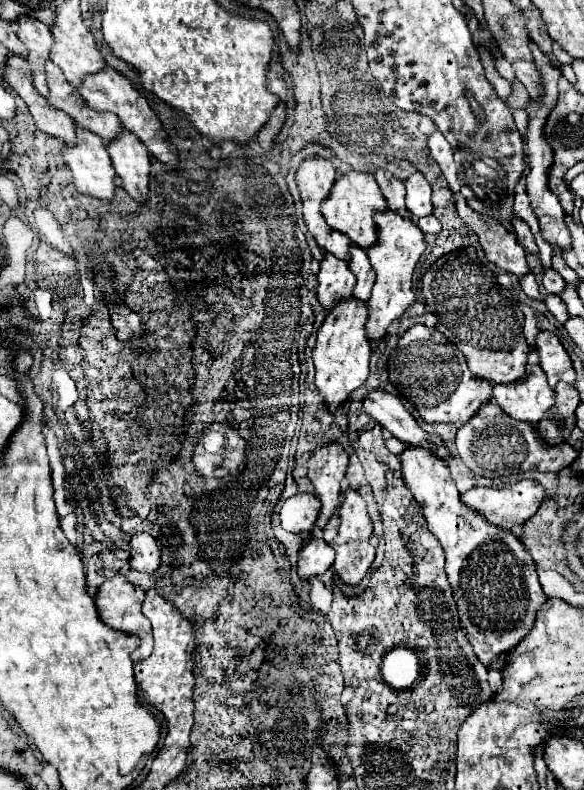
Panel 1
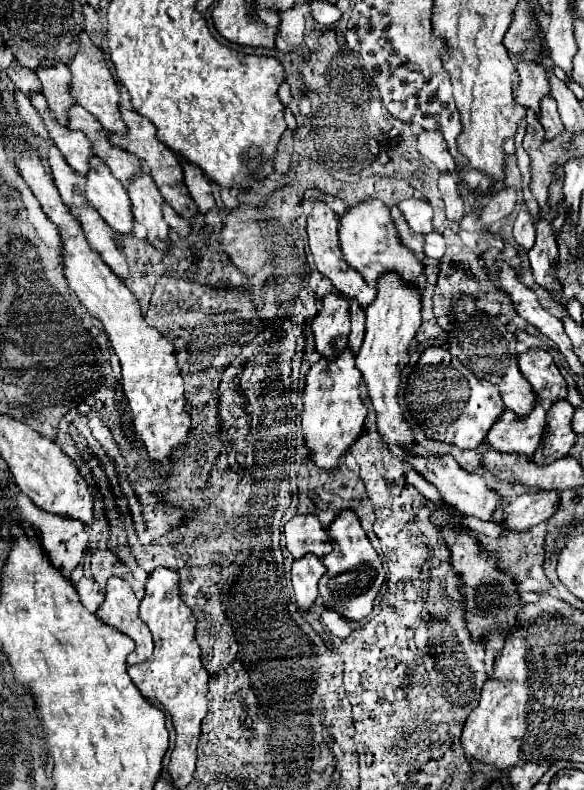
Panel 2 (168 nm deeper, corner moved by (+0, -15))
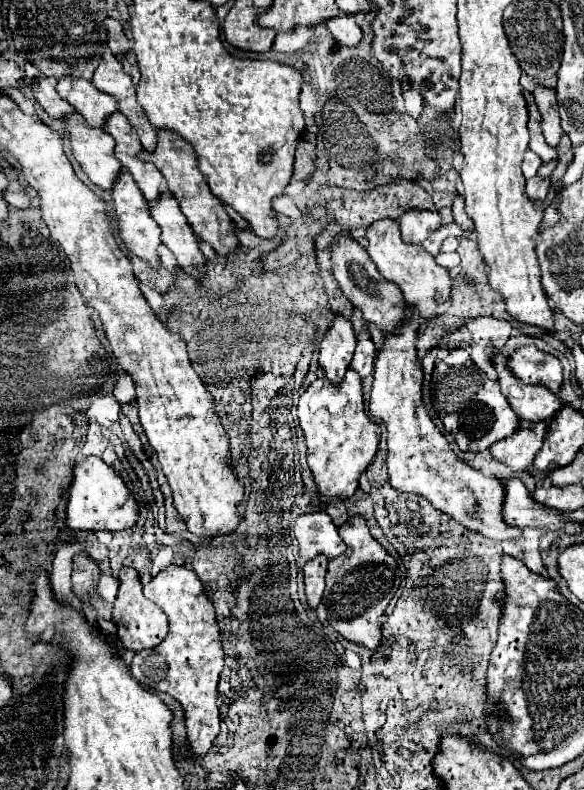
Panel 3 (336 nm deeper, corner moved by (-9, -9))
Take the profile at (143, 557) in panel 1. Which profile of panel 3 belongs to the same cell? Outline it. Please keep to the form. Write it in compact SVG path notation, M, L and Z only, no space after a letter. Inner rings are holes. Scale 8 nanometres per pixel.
M176 564L160 570L144 586L144 596L164 610L170 622L170 632L156 648L138 652L132 658L130 672L142 688L170 694L182 704L188 744L194 754L204 756L220 730L220 710L216 700L222 672L222 640L214 604L208 600L204 584L196 572Z

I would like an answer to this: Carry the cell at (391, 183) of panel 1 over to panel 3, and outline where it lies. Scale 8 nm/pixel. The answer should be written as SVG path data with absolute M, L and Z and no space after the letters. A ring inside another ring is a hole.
M456 224L440 226L434 234L430 234L430 236L422 242L422 246L424 246L424 250L426 250L426 252L430 252L432 256L438 256L442 242L444 242L448 236L460 236L460 234L462 234L462 230L460 230Z

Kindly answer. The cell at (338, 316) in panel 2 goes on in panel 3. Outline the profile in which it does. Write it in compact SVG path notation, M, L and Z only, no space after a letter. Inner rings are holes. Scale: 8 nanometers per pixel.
M336 316L332 328L326 332L320 344L320 356L318 356L318 362L326 378L334 386L342 382L346 370L350 368L354 348L356 348L356 334L352 330L352 324L344 316Z

